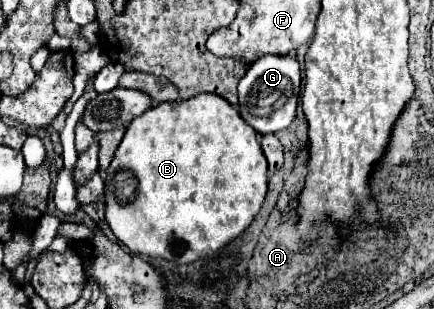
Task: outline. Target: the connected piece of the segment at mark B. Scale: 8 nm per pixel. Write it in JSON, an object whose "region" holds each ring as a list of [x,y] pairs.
{"region":[[[202,93],[188,101],[158,103],[126,127],[126,135],[108,167],[104,187],[106,221],[128,251],[188,265],[242,235],[262,209],[266,193],[268,163],[256,131],[226,99]]]}

